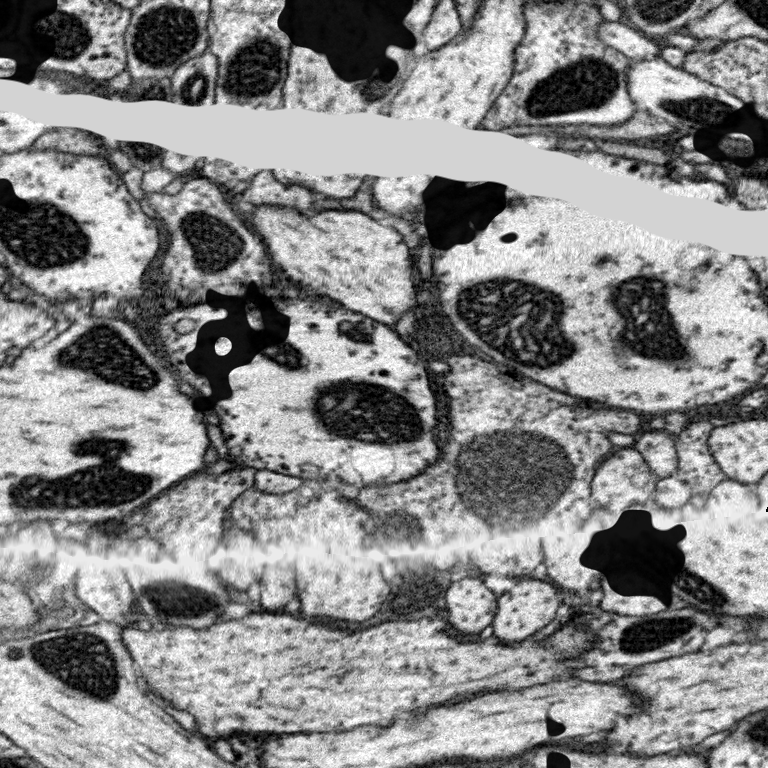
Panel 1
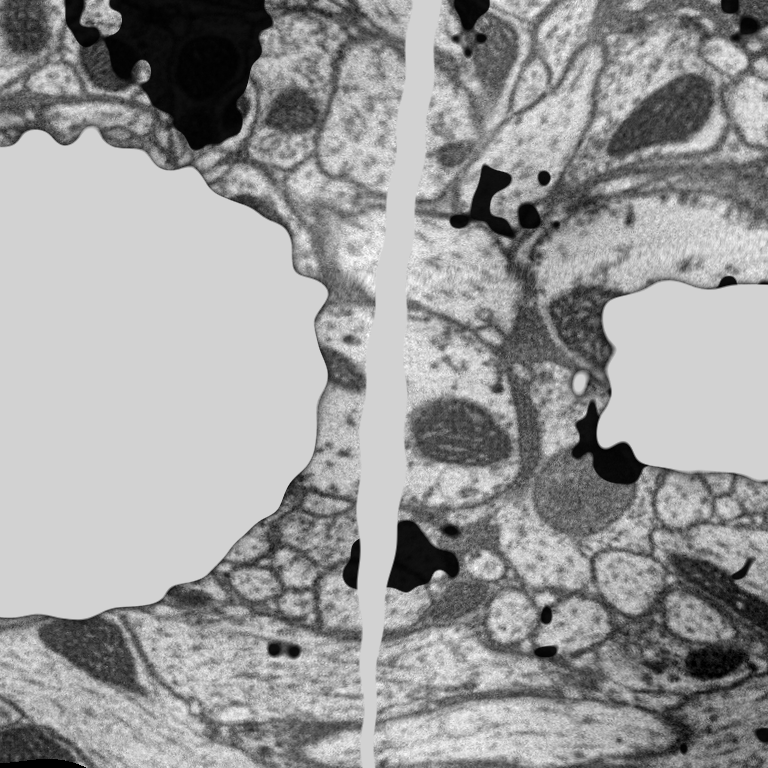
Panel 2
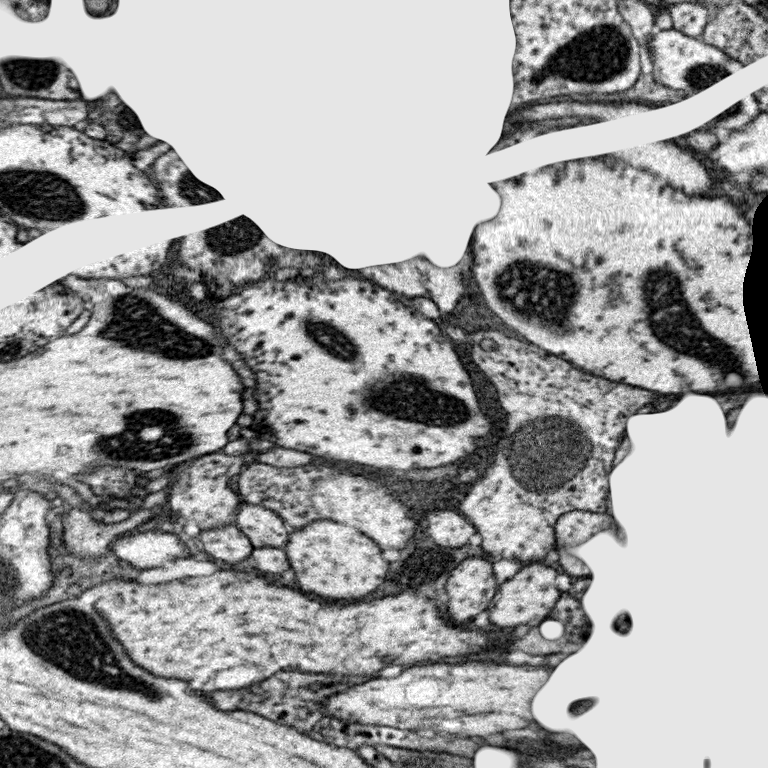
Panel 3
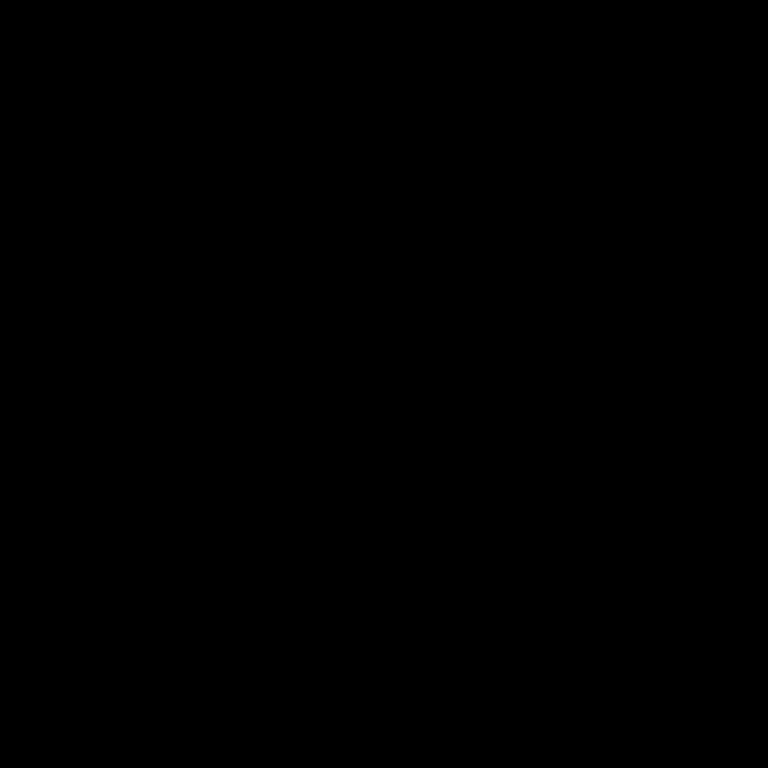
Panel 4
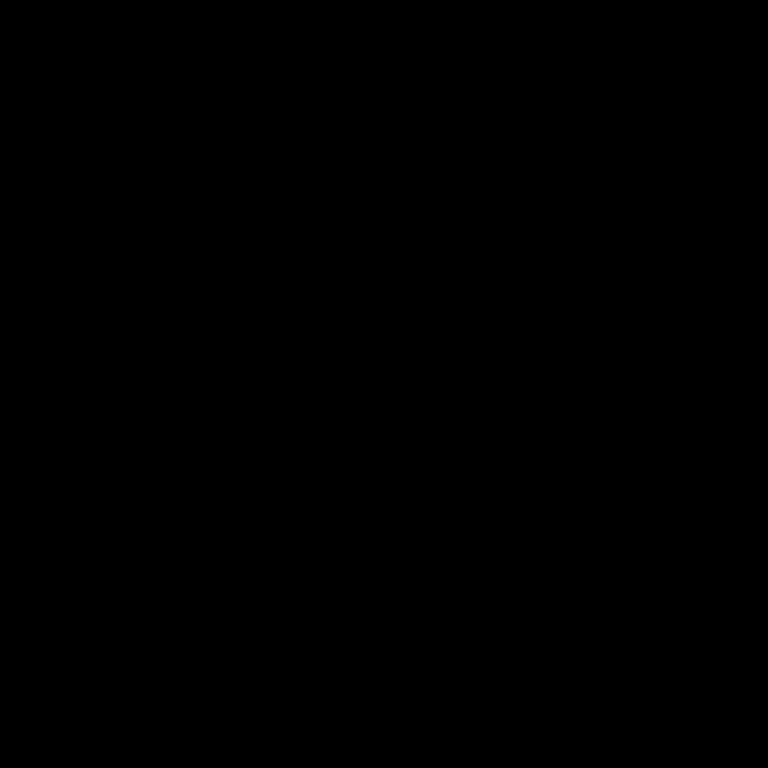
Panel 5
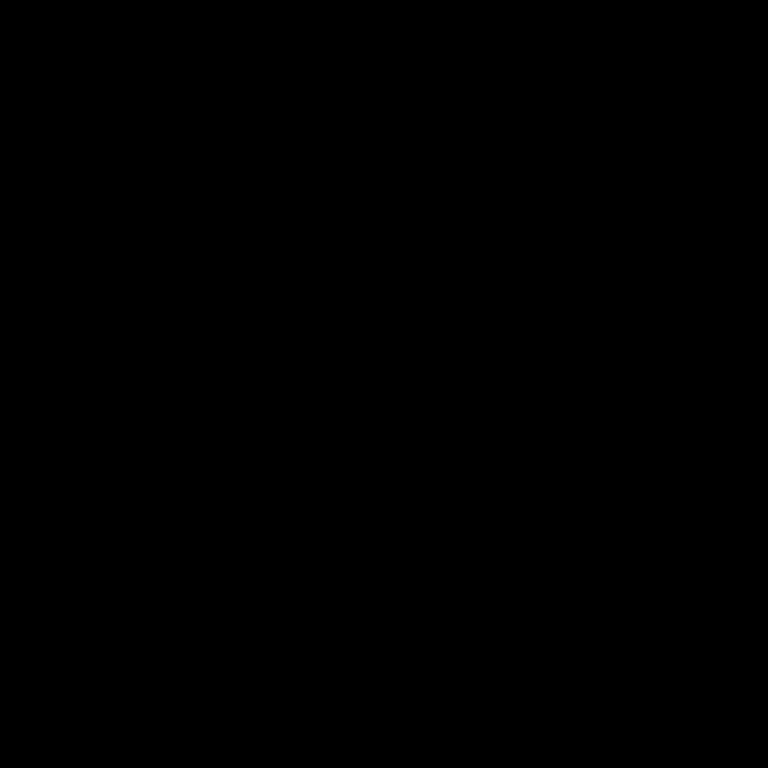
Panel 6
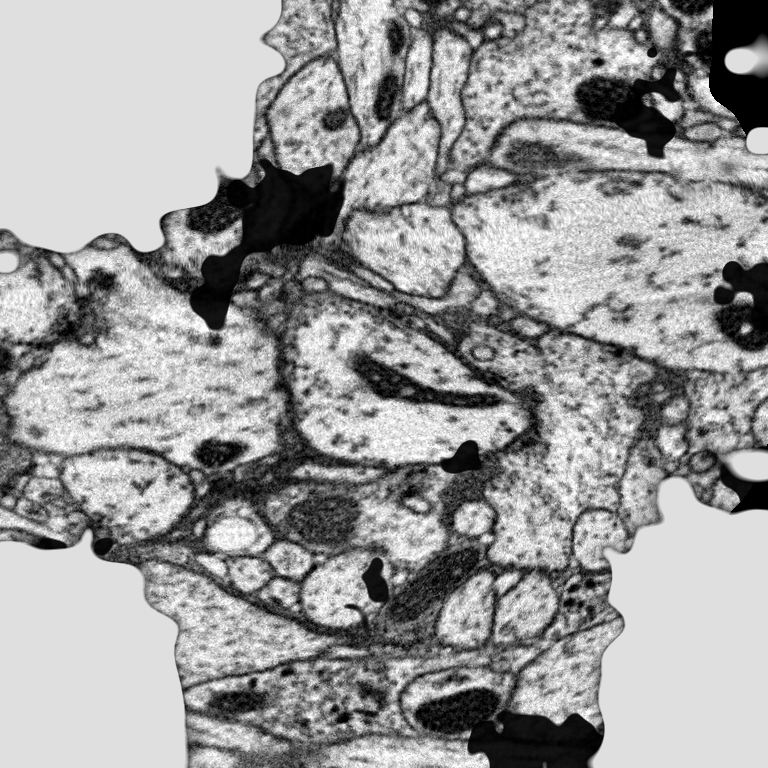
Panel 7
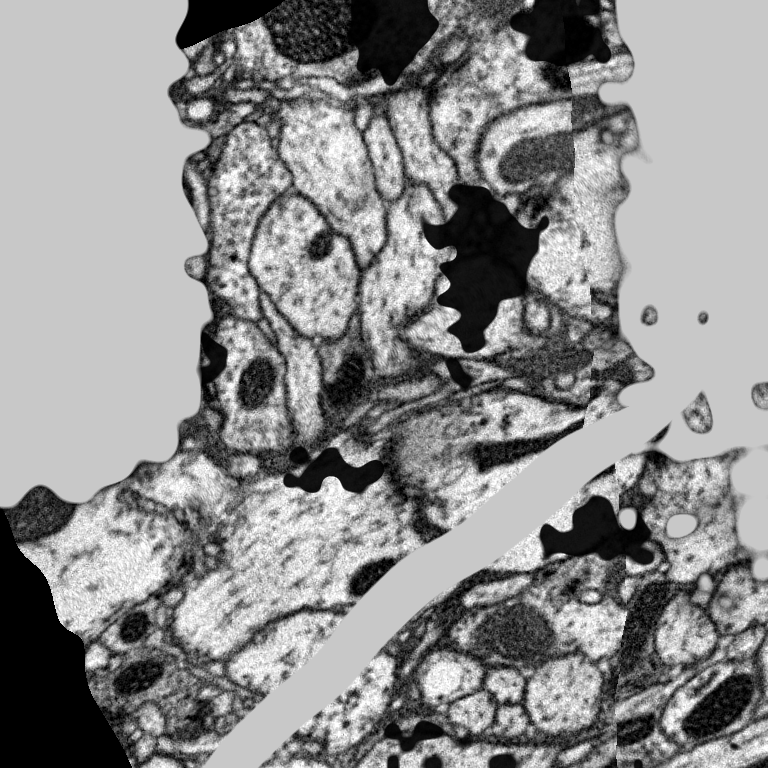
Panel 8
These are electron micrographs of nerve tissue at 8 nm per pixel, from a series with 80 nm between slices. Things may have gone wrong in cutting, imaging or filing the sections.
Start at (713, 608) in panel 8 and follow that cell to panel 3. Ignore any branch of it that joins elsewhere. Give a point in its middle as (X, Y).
(531, 593)

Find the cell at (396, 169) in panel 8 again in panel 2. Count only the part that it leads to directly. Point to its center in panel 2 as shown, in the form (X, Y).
(532, 84)

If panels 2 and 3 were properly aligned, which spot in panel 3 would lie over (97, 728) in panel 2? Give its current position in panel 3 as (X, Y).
(80, 730)

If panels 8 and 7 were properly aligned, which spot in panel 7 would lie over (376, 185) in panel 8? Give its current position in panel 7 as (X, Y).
(396, 101)

